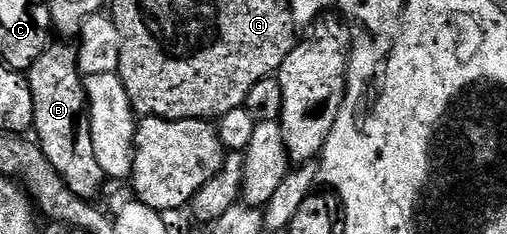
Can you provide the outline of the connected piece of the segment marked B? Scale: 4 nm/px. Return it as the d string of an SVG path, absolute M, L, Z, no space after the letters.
M50 43L46 52L29 68L27 79L33 103L32 131L35 133L37 143L41 145L43 154L47 154L51 166L55 166L63 182L67 182L71 194L92 201L93 195L100 190L101 183L106 183L107 177L99 166L99 158L95 158L95 142L91 138L91 122L89 121L89 99L85 93L84 79L77 67L76 47L72 43L70 45Z

